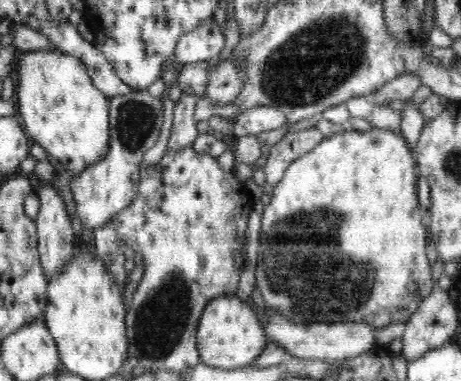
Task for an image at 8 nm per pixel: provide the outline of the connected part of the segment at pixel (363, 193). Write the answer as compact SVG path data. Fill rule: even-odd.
M372 127L367 131L351 129L340 132L340 134L334 134L334 136L325 137L311 152L300 156L288 165L282 180L273 186L270 203L265 206L261 219L259 246L262 250L258 250L257 254L256 277L258 282L256 284L258 296L262 292L262 300L264 300L266 308L273 308L296 324L305 324L306 322L310 324L312 322L326 323L334 320L338 322L368 323L377 328L384 328L384 326L390 326L390 324L396 322L408 322L408 318L416 312L416 308L420 306L422 300L426 299L428 294L436 287L434 286L434 279L430 275L432 271L430 271L430 260L428 259L428 252L426 252L427 230L422 224L424 212L420 210L420 204L418 203L416 191L418 171L414 156L413 150L408 147L408 143L406 143L406 139L401 135L401 132L378 130ZM320 246L324 246L324 250L328 248L328 254L322 254L322 262L316 260L316 256L318 256L316 252L320 250Z

